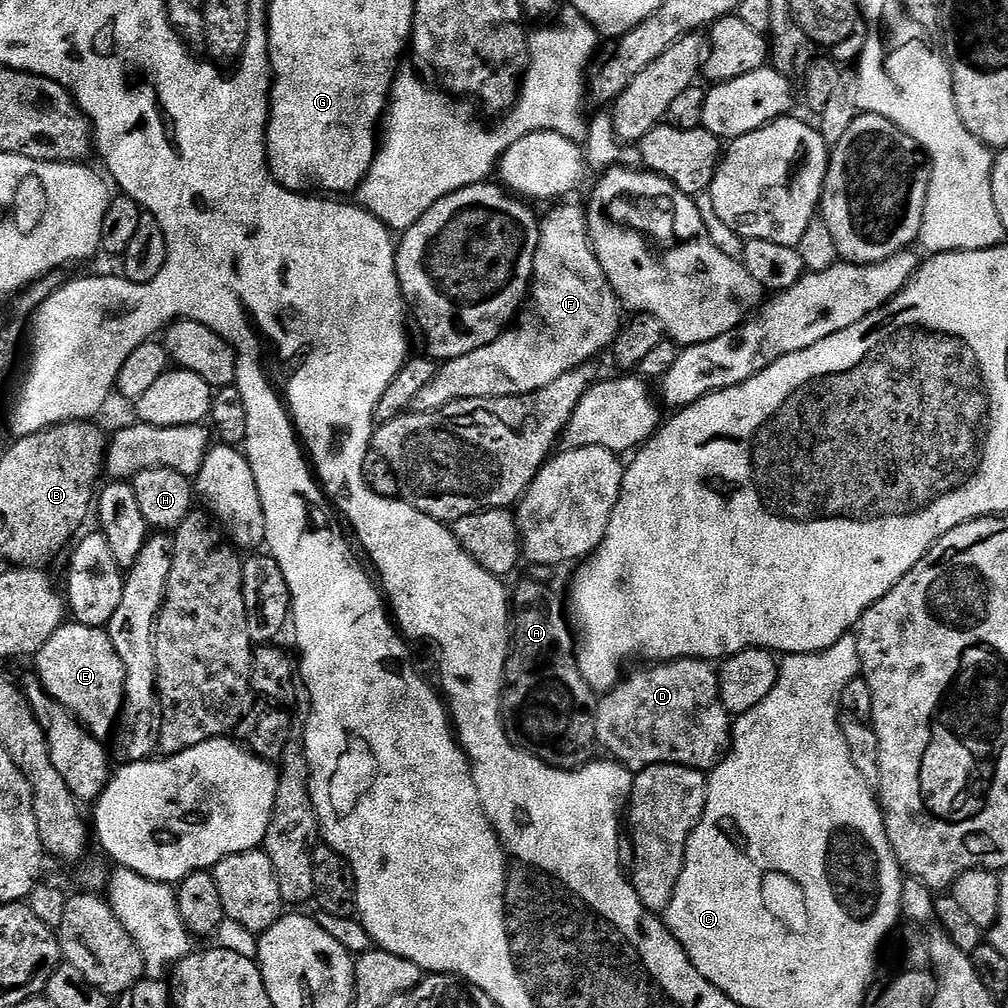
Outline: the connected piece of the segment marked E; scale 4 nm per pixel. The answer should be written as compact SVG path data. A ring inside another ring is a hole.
M66 622L42 646L42 650L34 657L36 663L35 675L38 677L40 685L51 694L54 699L64 708L76 716L76 719L96 737L97 740L107 741L107 736L117 731L118 721L121 719L121 712L124 711L124 683L126 674L122 660L114 646L110 642L107 631L102 628L91 628L82 626L75 622Z

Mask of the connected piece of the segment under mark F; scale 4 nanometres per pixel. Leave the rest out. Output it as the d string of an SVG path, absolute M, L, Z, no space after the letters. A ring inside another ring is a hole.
M557 203L549 207L552 209L548 213L543 213L526 307L517 315L514 326L505 330L494 343L474 350L474 354L462 354L462 358L443 361L437 367L435 378L418 393L418 398L414 398L411 411L437 412L438 409L453 404L456 400L521 396L537 392L550 386L550 382L558 382L562 374L595 361L595 356L615 338L616 331L618 336L621 331L622 305L616 299L616 291L610 286L594 254L592 243L588 241L588 214L585 205L564 203Z

